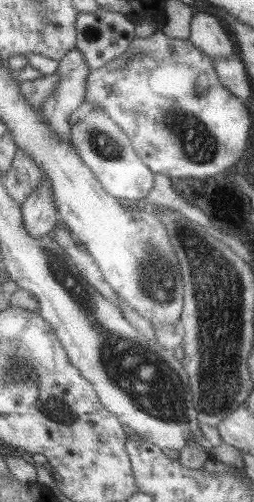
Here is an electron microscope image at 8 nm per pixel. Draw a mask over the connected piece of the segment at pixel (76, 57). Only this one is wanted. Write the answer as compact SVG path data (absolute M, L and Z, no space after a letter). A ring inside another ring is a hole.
M79 48L69 52L60 64L57 73L61 74L63 79L59 81L59 87L46 103L44 114L59 138L72 140L71 116L87 101L88 76L93 69L87 61L87 55Z

